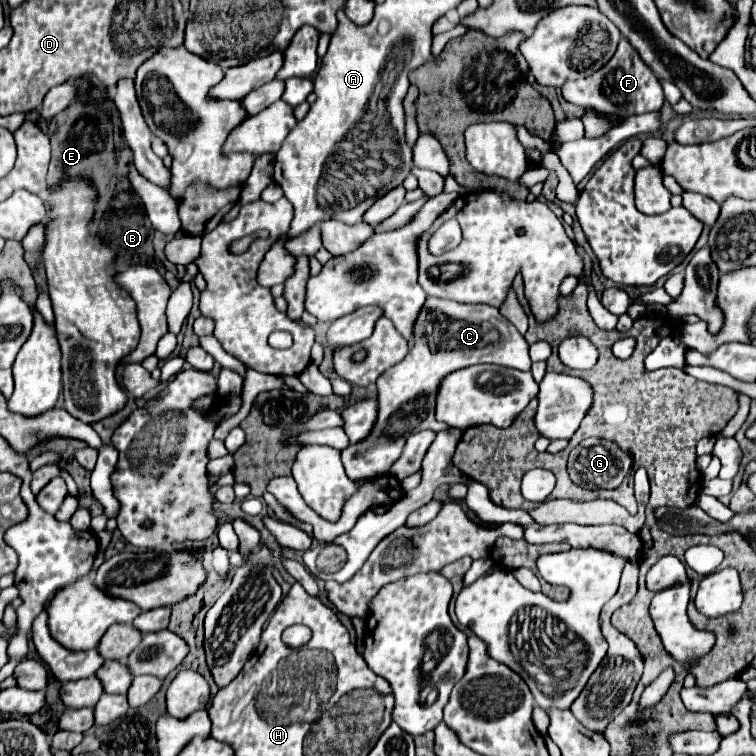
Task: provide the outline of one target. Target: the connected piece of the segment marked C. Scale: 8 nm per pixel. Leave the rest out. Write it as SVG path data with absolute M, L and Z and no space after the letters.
M427 298L415 322L415 336L411 338L409 354L377 380L379 412L369 436L343 450L341 460L347 476L351 480L359 480L385 474L391 464L399 460L409 432L415 434L427 428L441 432L449 428L435 420L435 394L443 376L473 364L499 364L515 370L527 370L527 366L531 366L527 348L525 338L499 314L497 308L487 304L461 304L453 300Z

